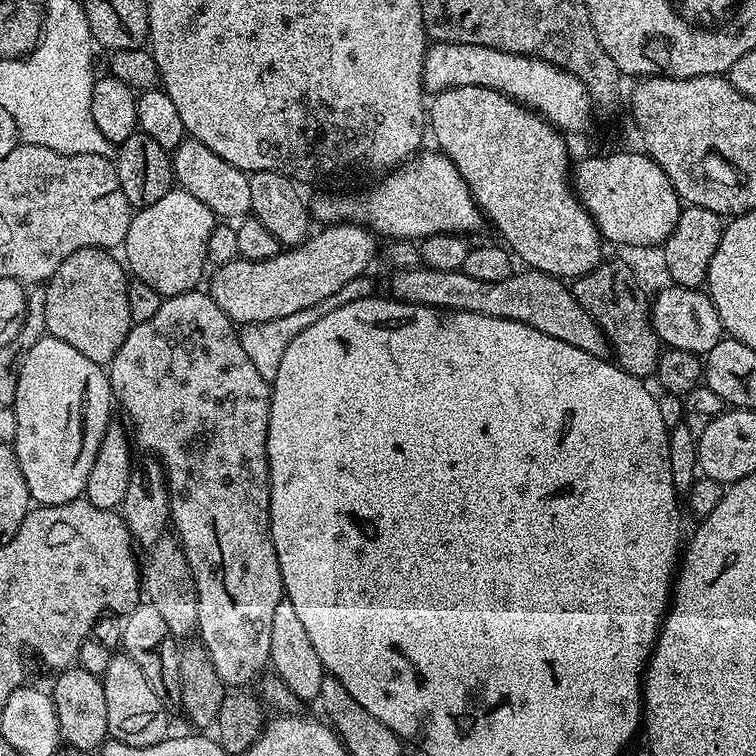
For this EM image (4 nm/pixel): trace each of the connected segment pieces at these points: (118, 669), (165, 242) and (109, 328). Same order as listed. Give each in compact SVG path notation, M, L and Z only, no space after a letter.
M113 655L112 661L102 677L106 690L106 722L108 735L118 742L126 742L126 746L154 746L154 742L162 742L169 735L169 709L154 694L150 682L138 670L134 661L126 655Z
M173 187L172 191L162 194L158 202L133 211L130 230L126 230L122 245L123 263L135 279L146 282L146 286L154 286L161 298L191 292L200 279L205 279L206 241L216 223L216 215L203 202L198 202L194 194Z
M103 248L78 250L44 284L47 335L66 342L66 346L74 346L78 354L101 366L112 363L134 323L126 299L130 276L125 265L112 256L115 255Z

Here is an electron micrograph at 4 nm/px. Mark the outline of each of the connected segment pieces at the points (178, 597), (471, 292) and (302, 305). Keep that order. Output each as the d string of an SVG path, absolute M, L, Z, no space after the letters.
M175 534L162 535L152 548L147 549L148 561L142 564L142 596L154 606L170 626L170 634L183 638L197 631L198 594L194 586L194 574L190 570L190 562L186 562L184 546L180 537Z
M417 266L393 271L391 276L391 295L408 304L425 304L431 308L447 308L449 312L473 312L522 322L534 326L534 330L542 330L542 334L550 334L550 338L562 338L562 342L570 342L570 346L578 346L578 350L586 350L586 354L609 355L608 339L598 322L590 318L563 279L546 272L516 270L502 278L502 282L481 282L479 278L470 278L470 274L463 270L447 272Z
M347 222L342 224L329 224L319 229L321 232L313 231L311 235L301 241L300 244L295 246L285 247L274 258L266 258L265 260L235 260L234 262L226 262L219 265L215 269L216 272L206 284L206 291L209 296L212 297L214 302L218 302L218 310L222 310L222 314L226 314L232 319L232 323L237 326L243 326L246 324L253 324L254 322L266 322L267 320L273 320L274 318L286 318L286 314L295 314L298 310L306 310L306 306L314 306L314 302L322 302L322 298L330 298L330 294L338 294L338 290L342 290L342 286L346 286L346 282L350 282L354 278L365 275L369 271L368 267L371 266L372 260L377 259L378 256L378 243L376 244L377 237L373 235L367 228L363 228L361 224L349 224Z

